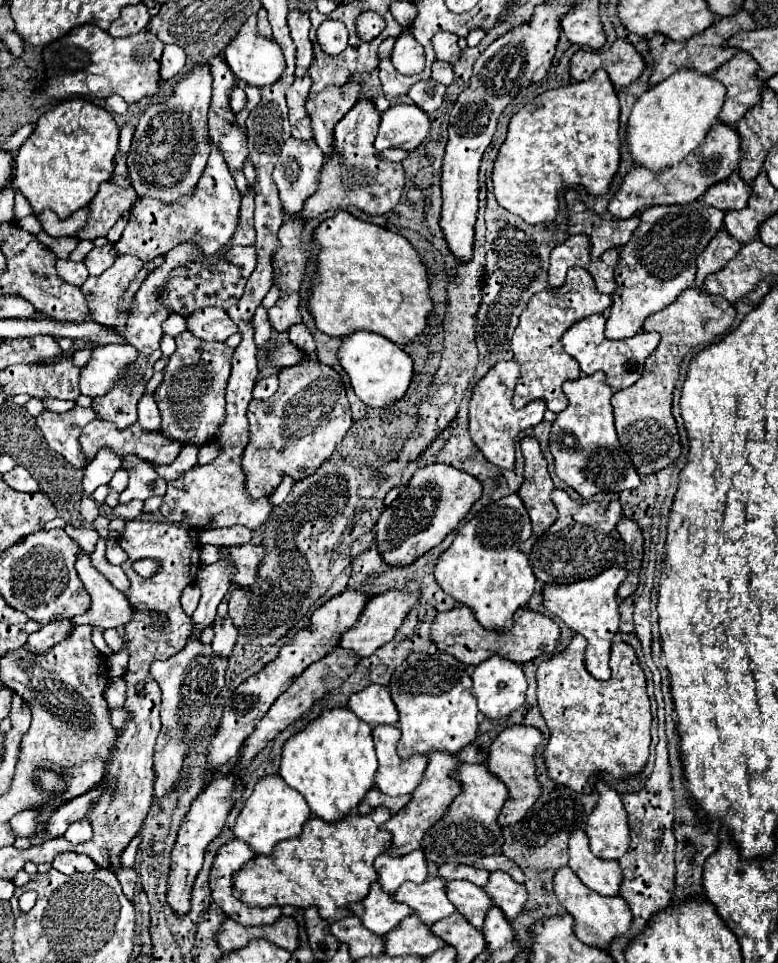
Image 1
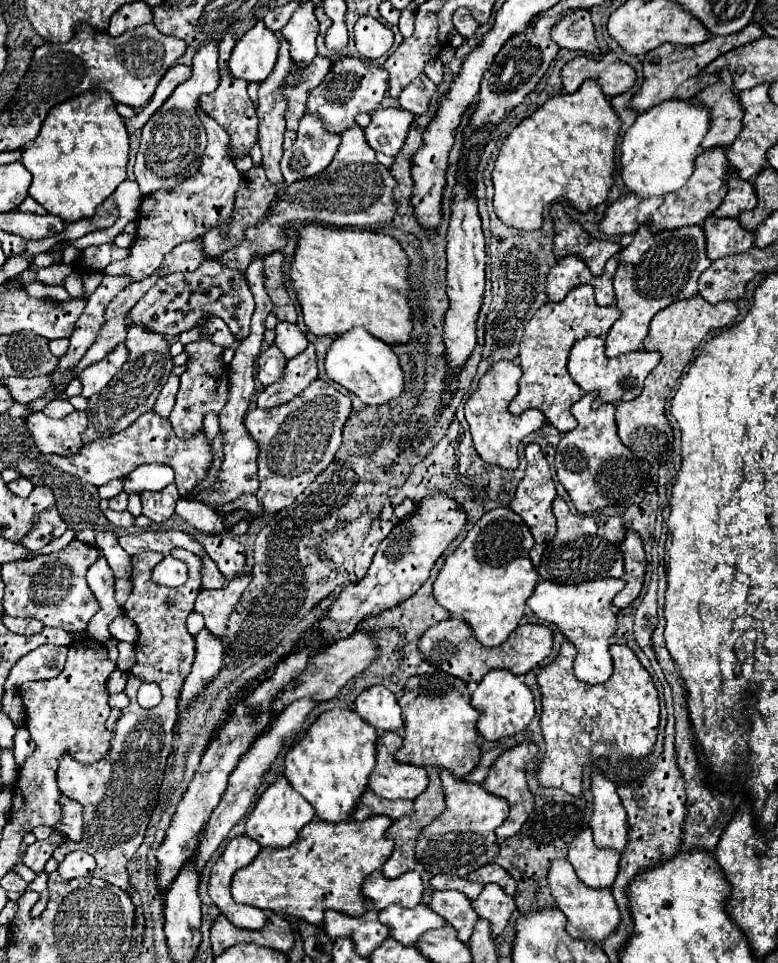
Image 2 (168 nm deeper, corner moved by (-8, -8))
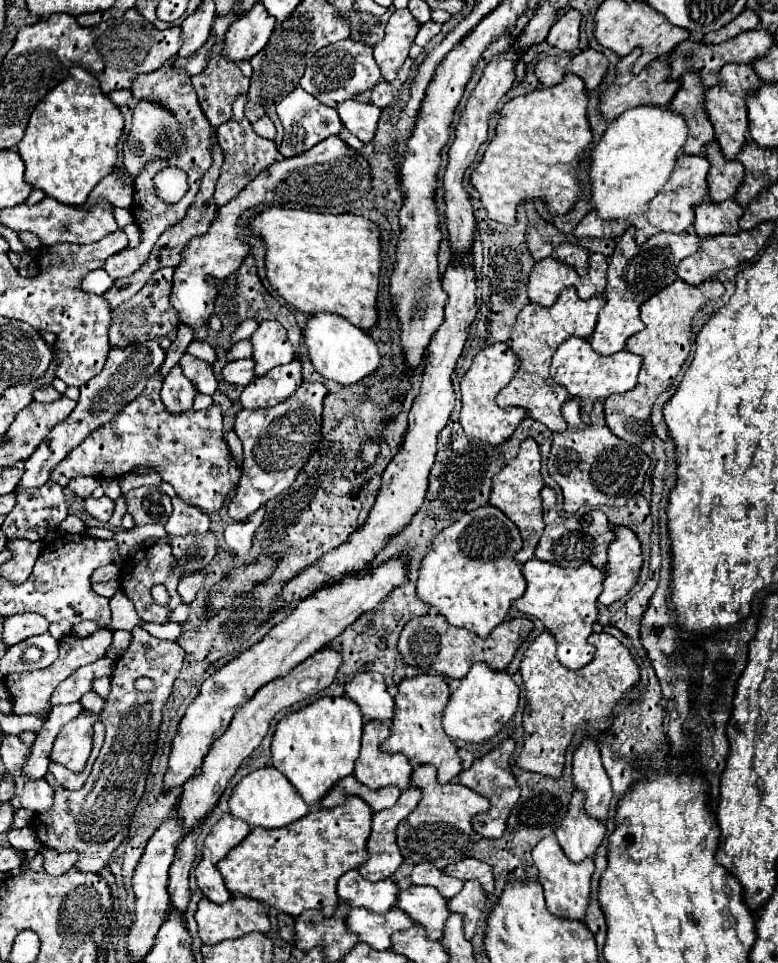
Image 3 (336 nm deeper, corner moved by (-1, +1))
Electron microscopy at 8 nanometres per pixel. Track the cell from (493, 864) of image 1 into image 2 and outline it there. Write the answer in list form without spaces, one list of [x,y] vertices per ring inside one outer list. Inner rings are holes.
[[[488,863],[480,869],[476,869],[474,873],[468,875],[470,881],[480,881],[480,883],[498,883],[504,891],[508,891],[508,895],[516,895],[516,881],[512,879],[512,875],[508,875],[508,871],[500,869],[496,863]]]

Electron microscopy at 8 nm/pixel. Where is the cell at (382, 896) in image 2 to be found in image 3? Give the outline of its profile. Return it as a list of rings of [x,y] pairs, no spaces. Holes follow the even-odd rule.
[[[357,870],[345,872],[337,882],[339,900],[347,902],[351,908],[367,908],[375,914],[385,914],[393,908],[399,888],[391,878],[381,882],[365,880]]]

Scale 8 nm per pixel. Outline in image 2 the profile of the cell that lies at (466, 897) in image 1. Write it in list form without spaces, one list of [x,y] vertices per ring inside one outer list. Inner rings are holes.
[[[434,891],[432,901],[428,903],[432,911],[442,915],[448,925],[458,931],[458,939],[468,943],[472,937],[474,925],[480,919],[476,911],[472,911],[472,901],[460,891]]]

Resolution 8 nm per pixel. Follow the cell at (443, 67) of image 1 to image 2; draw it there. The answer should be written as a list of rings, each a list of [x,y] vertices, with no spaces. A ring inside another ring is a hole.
[[[438,57],[432,59],[432,61],[428,61],[428,65],[426,65],[426,75],[428,75],[436,85],[442,83],[442,77],[444,77],[444,65],[440,63]]]

